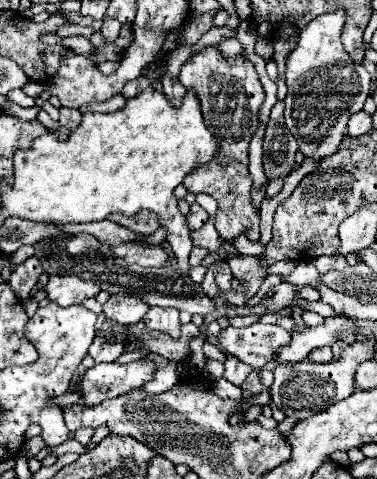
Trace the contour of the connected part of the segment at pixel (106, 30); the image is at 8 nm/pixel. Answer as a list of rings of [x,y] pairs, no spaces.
[[[106,18],[106,20],[104,20],[104,24],[102,24],[102,34],[108,38],[108,42],[114,42],[114,40],[116,40],[116,36],[118,36],[118,32],[120,32],[120,26],[122,26],[122,24],[118,24],[118,20],[114,20],[114,18]]]

